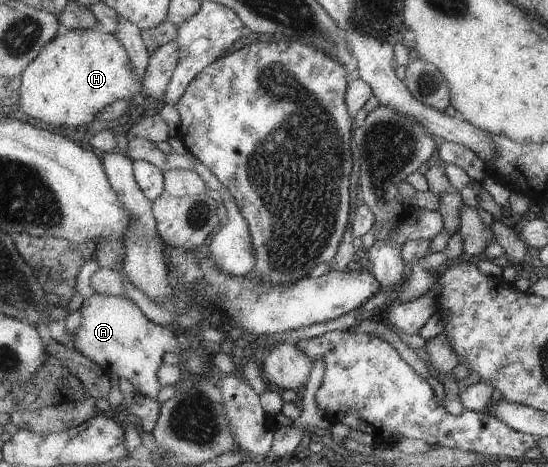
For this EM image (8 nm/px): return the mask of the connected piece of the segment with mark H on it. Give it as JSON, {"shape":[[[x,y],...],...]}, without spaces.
{"shape":[[[63,29],[52,43],[48,43],[40,55],[30,63],[28,69],[21,75],[23,84],[21,85],[20,107],[22,111],[56,127],[68,129],[78,129],[94,121],[107,105],[120,100],[132,100],[137,94],[144,91],[144,75],[138,75],[134,71],[131,56],[128,55],[127,48],[114,34],[103,34],[97,29]]]}

